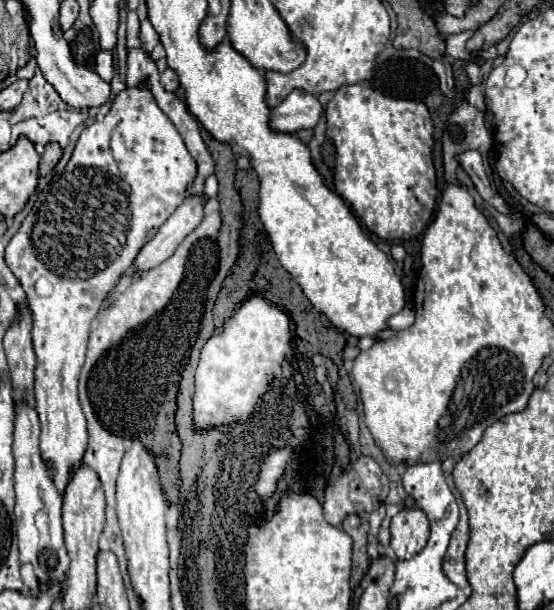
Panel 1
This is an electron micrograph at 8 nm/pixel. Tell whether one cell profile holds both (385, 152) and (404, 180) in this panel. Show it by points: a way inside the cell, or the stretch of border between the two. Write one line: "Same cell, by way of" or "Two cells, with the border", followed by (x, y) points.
Same cell, by way of (390, 167)

